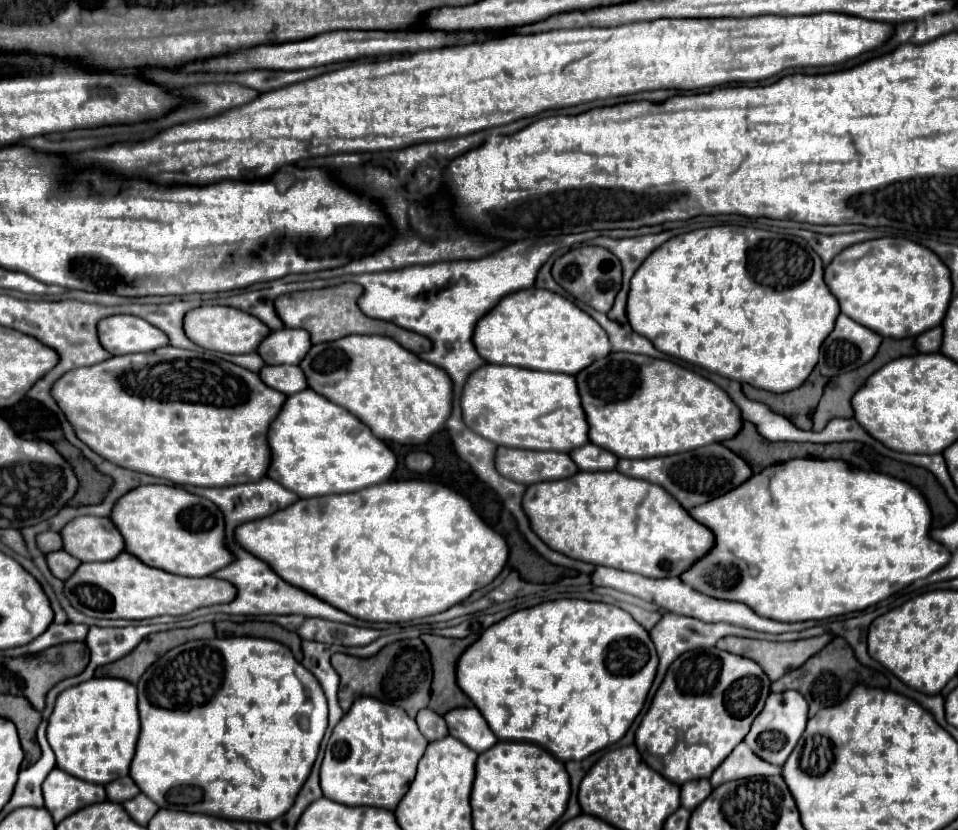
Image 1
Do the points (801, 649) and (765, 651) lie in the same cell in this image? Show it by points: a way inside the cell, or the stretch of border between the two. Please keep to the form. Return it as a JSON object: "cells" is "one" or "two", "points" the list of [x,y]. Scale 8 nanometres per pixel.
{"cells":"one","points":[[783,651]]}

